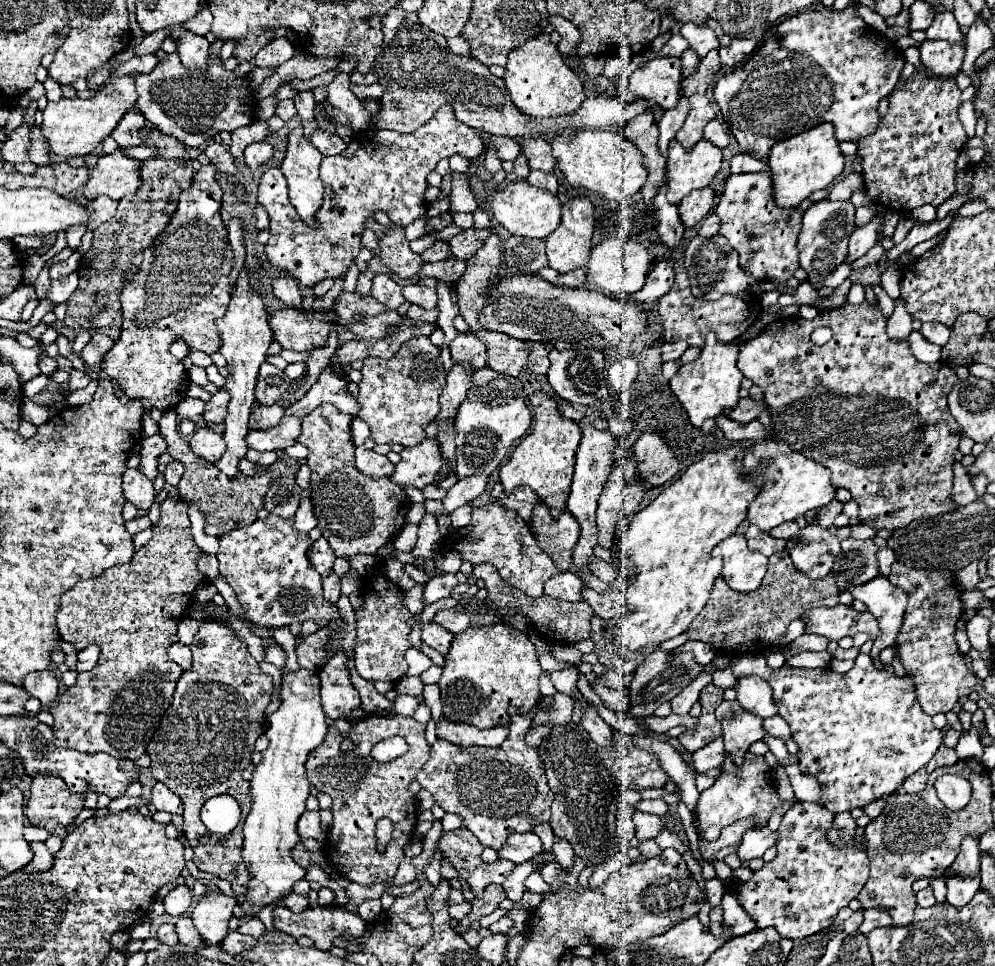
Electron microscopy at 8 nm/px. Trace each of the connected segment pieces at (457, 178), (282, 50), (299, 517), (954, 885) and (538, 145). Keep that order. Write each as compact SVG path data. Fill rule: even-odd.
M453 172L451 180L453 180L453 190L449 194L449 198L451 198L451 212L475 212L479 208L479 204L475 200L475 196L471 194L467 174Z
M275 38L273 42L269 42L265 48L261 48L255 56L255 66L259 68L273 68L273 66L281 66L283 62L287 62L289 58L295 56L293 44L287 38Z
M303 490L301 492L301 504L295 512L295 522L293 522L295 530L299 532L305 532L309 534L315 526L317 526L317 520L315 520L315 514L313 514L313 506L311 506L311 500L309 500L309 492Z
M959 876L947 878L947 902L951 906L965 906L979 890L979 876L971 880L959 880Z
M535 138L535 140L523 140L521 142L521 150L525 152L529 166L533 170L543 170L543 172L553 172L557 166L557 160L551 154L551 146L547 140L543 138Z

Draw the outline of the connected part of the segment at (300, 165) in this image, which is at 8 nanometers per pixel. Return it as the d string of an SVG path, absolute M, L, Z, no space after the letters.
M297 126L295 130L289 132L289 146L287 146L287 154L285 154L285 160L281 164L281 170L287 178L287 184L289 184L289 202L293 204L293 208L297 210L297 214L301 216L301 220L305 220L307 224L313 224L313 218L315 218L315 212L321 208L323 204L323 182L321 182L321 176L319 176L319 162L323 158L323 154L303 136L303 128Z

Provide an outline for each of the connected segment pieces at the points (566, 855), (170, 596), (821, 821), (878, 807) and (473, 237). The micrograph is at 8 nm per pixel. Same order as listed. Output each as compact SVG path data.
M555 838L555 844L553 844L553 854L555 854L555 858L557 858L557 862L563 866L563 868L571 868L573 866L573 848L571 848L571 844L567 842L567 840L563 840L563 838Z
M167 496L161 504L161 518L153 524L153 538L135 552L129 564L113 566L103 576L79 582L63 594L57 616L63 640L75 644L77 650L97 644L101 648L101 658L93 670L79 672L75 686L67 688L55 700L51 708L55 718L55 746L67 746L79 752L107 752L115 758L127 760L135 760L145 752L163 712L171 704L175 684L183 672L173 660L169 660L165 648L167 644L177 642L177 622L183 616L183 608L191 602L195 588L203 582L203 574L199 574L195 566L199 554L201 550L191 536L187 504L181 498Z
M797 802L783 814L777 830L777 858L753 874L749 882L731 884L745 912L757 922L757 928L773 926L783 938L805 938L829 928L839 912L863 888L869 876L865 850L853 836L843 846L829 842L827 832L833 828L835 814L819 804Z
M883 796L883 798L877 798L875 802L867 804L867 808L865 808L865 814L867 814L869 818L877 818L877 816L883 812L885 804L887 804L887 796Z
M463 230L461 234L453 236L449 242L453 256L459 260L471 258L479 250L479 240L487 240L489 234L489 230Z

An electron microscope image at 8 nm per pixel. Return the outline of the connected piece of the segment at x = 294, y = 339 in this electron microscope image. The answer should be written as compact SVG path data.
M279 308L269 318L269 326L285 350L307 352L327 344L327 328L335 320L333 310L327 316L315 316L313 310L303 314L293 308Z

